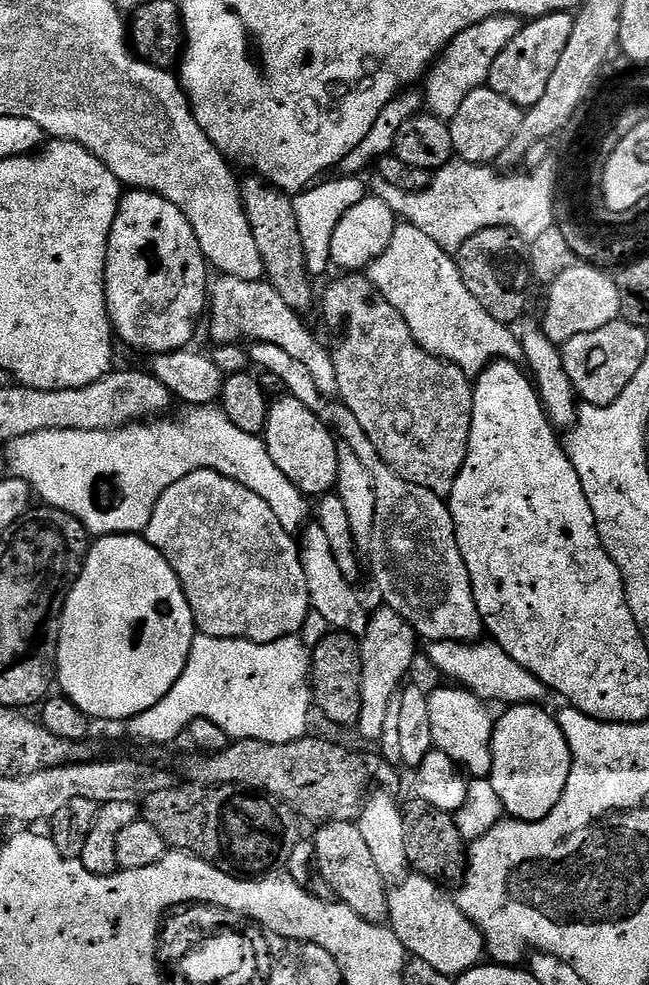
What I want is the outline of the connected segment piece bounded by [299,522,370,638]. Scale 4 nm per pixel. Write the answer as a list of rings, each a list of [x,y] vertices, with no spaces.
[[[309,523],[301,531],[299,545],[313,611],[319,613],[331,629],[348,632],[357,638],[362,636],[368,625],[369,611],[365,610],[354,590],[355,585],[343,577],[330,542],[327,540],[326,530],[323,530],[318,523]]]

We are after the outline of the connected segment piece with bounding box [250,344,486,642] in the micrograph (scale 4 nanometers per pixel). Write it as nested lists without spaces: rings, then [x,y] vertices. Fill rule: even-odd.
[[[256,344],[250,355],[253,365],[261,364],[259,367],[263,371],[279,374],[282,382],[286,382],[288,395],[302,402],[302,406],[313,408],[321,420],[331,424],[339,439],[348,444],[350,450],[354,450],[354,454],[358,454],[358,459],[365,464],[366,470],[370,470],[376,495],[370,555],[372,576],[376,579],[377,586],[400,596],[401,602],[405,604],[403,607],[411,613],[412,627],[423,639],[425,636],[425,641],[479,641],[486,629],[474,602],[470,570],[466,570],[466,562],[458,546],[452,511],[449,510],[445,497],[423,489],[422,486],[407,484],[400,478],[380,457],[378,450],[374,450],[374,442],[366,438],[366,430],[358,426],[358,418],[354,418],[352,411],[343,402],[325,399],[317,390],[310,370],[306,370],[306,366],[298,362],[298,358],[286,354],[286,350],[273,344]]]

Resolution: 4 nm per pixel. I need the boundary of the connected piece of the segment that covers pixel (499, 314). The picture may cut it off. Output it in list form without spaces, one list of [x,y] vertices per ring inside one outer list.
[[[490,228],[478,231],[458,253],[460,273],[474,298],[495,320],[513,322],[528,308],[524,295],[534,285],[529,245],[514,229]]]

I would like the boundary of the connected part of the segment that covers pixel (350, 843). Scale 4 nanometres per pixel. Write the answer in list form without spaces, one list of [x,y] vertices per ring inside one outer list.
[[[330,820],[319,825],[311,837],[316,851],[316,865],[332,888],[337,901],[371,924],[384,924],[388,918],[389,885],[374,863],[370,846],[362,839],[359,823],[351,820]]]

